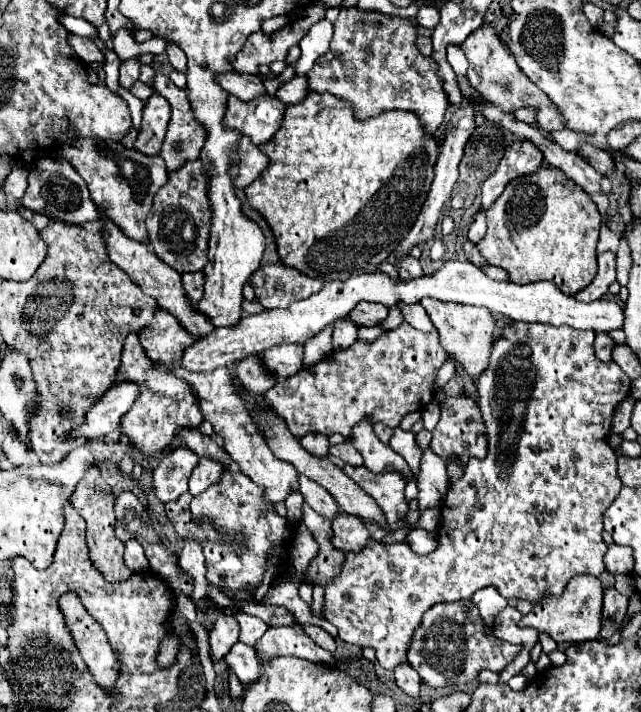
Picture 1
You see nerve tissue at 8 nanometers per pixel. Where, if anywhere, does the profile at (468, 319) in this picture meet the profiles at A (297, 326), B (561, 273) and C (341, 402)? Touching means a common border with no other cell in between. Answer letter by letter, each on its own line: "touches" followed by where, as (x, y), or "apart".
A: touches (456, 303)
B: apart
C: touches (441, 345)

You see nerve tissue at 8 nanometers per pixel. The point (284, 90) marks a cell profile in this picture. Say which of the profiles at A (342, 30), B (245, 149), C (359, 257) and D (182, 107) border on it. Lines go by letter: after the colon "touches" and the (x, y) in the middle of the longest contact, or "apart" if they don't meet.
A: touches (307, 82)
B: apart
C: touches (299, 101)
D: apart

